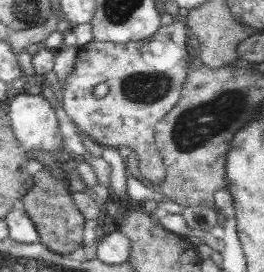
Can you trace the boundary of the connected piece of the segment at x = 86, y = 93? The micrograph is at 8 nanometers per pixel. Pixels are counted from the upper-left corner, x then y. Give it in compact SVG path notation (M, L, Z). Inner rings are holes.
M92 40L78 47L72 74L62 85L62 106L76 127L92 141L119 150L126 145L133 151L139 170L152 184L162 183L166 167L155 144L155 126L174 108L190 67L174 67L168 75L150 71L148 67L132 67L132 42L112 43ZM106 83L110 87L104 97L96 98L94 87Z

